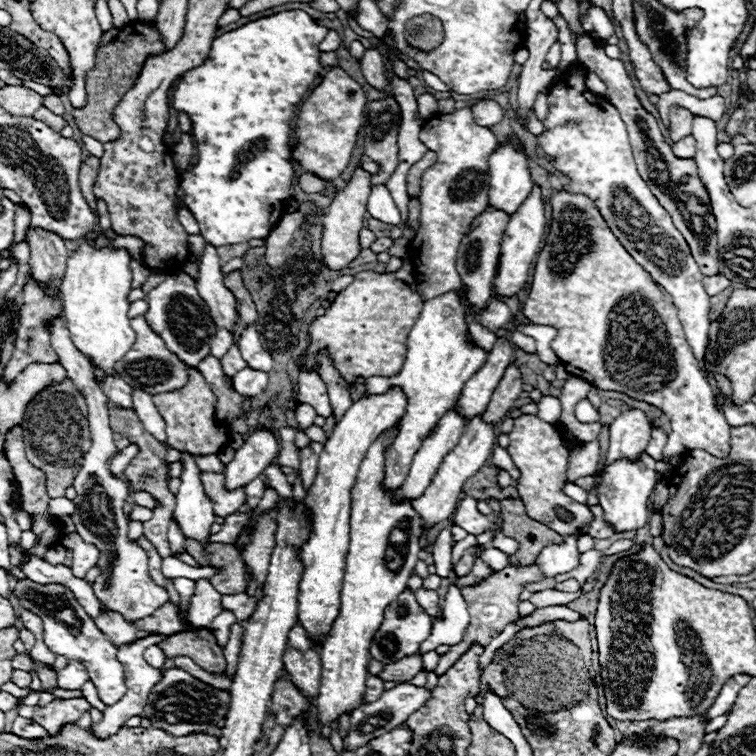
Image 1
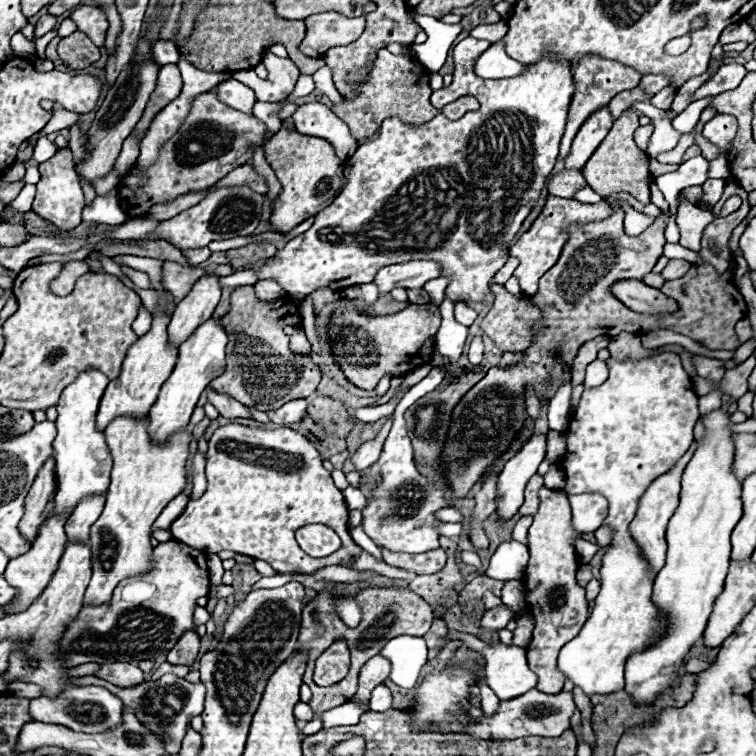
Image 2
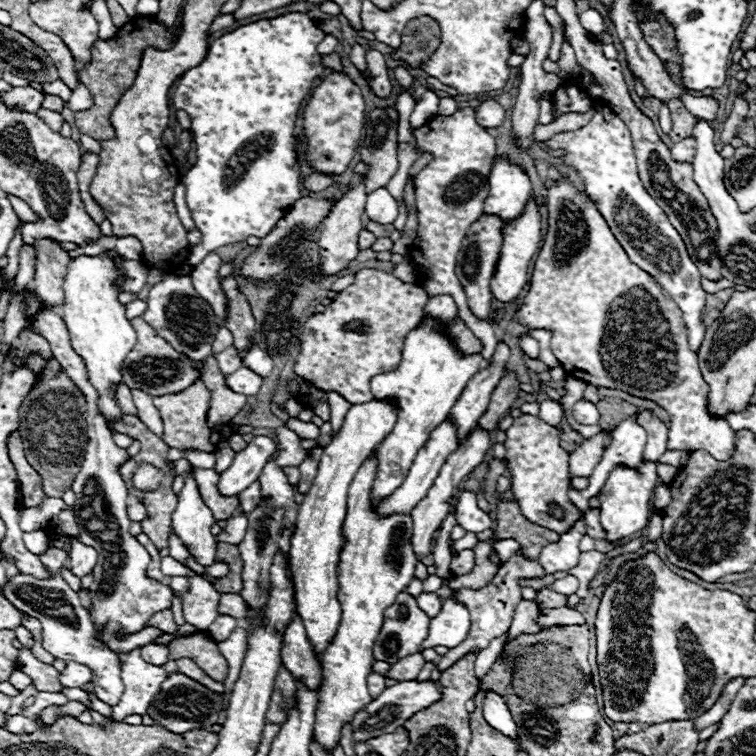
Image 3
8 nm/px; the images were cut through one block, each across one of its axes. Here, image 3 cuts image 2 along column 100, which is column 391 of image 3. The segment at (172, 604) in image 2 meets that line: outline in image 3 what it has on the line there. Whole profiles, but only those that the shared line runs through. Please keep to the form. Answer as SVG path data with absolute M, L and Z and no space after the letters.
M408 592L398 594L394 604L386 608L384 624L382 624L382 630L378 632L378 638L376 638L374 650L372 650L374 658L388 662L388 664L394 664L394 662L398 662L410 654L420 652L420 644L428 636L428 626L430 626L430 618L420 610L420 606L416 604L416 598L410 596Z

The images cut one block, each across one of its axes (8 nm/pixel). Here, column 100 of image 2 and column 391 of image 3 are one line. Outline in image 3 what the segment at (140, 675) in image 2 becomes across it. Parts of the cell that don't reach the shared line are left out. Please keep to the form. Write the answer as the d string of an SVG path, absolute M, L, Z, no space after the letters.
M412 654L410 658L402 658L402 662L396 662L390 666L390 670L384 674L384 678L394 678L394 680L416 680L420 670L424 668L424 658L422 654Z

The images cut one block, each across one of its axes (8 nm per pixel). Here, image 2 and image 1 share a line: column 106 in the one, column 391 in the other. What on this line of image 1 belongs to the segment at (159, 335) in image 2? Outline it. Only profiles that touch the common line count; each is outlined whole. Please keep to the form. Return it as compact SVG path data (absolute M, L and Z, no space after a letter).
M392 386L384 394L368 394L360 400L354 400L324 444L324 452L320 454L318 462L318 476L306 496L306 506L312 510L312 536L300 552L304 574L298 594L298 620L312 638L324 638L340 610L340 586L346 566L344 560L348 552L350 530L350 492L354 488L360 464L378 434L400 420L400 416L406 412L406 404L408 398L398 386Z

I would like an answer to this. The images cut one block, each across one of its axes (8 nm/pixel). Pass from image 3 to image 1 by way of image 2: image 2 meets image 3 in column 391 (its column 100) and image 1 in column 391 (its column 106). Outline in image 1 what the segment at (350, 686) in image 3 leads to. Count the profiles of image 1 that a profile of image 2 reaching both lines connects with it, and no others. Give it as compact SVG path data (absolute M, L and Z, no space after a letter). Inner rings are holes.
M398 424L384 430L378 440L368 448L368 454L360 466L356 486L352 490L352 514L350 514L350 544L346 554L346 572L340 592L340 612L332 622L328 636L320 648L322 662L322 680L320 680L320 698L316 708L322 722L322 734L330 736L330 722L340 718L344 712L354 710L362 704L362 694L366 690L368 662L370 662L370 642L378 630L384 608L402 592L408 584L408 578L418 562L420 536L422 536L422 518L414 510L410 500L394 502L392 494L384 490L386 476L386 448L394 442L398 434ZM394 530L402 530L406 540L392 542L390 536Z

